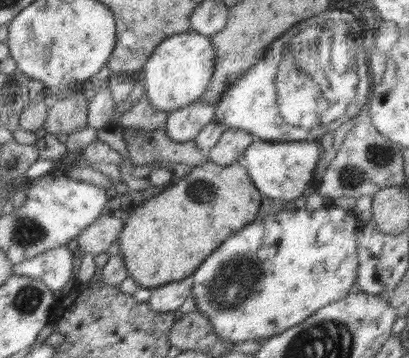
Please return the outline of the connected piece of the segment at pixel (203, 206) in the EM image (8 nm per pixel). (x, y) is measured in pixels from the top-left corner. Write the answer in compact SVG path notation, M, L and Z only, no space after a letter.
M207 161L203 166L192 167L190 173L183 176L178 183L172 186L172 188L168 188L168 190L164 192L153 195L152 198L144 201L143 205L134 209L132 213L124 214L124 216L122 216L122 214L112 214L112 212L108 211L102 214L100 218L97 218L92 223L92 225L88 226L88 228L81 232L80 236L78 236L73 243L73 248L74 251L81 256L85 254L96 256L106 252L112 242L119 239L120 254L122 254L122 260L124 260L124 266L126 266L128 277L134 279L140 287L154 289L155 287L162 286L168 282L176 282L194 275L194 270L196 270L196 268L208 258L208 254L212 254L212 252L214 252L214 250L216 250L216 248L218 248L228 236L232 236L236 234L236 232L242 231L242 229L246 227L246 224L250 224L257 217L258 210L261 206L260 202L262 202L262 194L249 178L244 166L240 165L238 162L231 164L230 166L218 166L214 162Z

